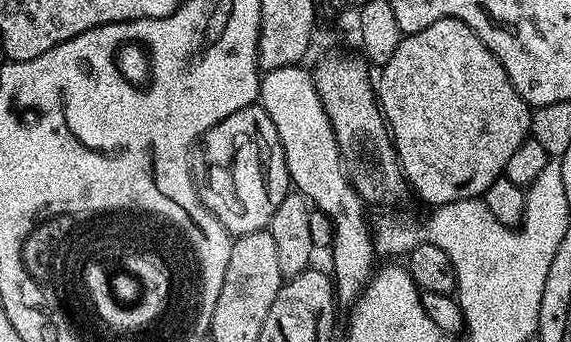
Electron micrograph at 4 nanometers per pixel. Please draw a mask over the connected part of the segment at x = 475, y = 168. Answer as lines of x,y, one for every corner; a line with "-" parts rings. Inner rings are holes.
440,19
435,21
435,25
427,25
427,29
419,29
419,33
406,35
399,41
399,49
387,61
385,66
380,68
379,74
375,79
375,90
377,92
377,103
381,107
381,112
385,118
386,125
389,126
389,134
393,137
393,148
397,151
397,159
401,163
401,172
405,175
405,182
422,199
429,203
430,208
442,207
451,201
463,201
464,199
476,199
484,196
485,190
494,183
496,179
502,178
505,173
505,166
509,158
523,145
523,141
530,138
529,134
529,116
531,108
525,102
525,98
517,92
515,85
507,77
499,57
479,41
477,34
463,21
458,19

